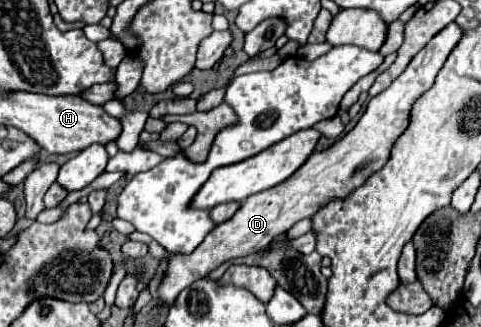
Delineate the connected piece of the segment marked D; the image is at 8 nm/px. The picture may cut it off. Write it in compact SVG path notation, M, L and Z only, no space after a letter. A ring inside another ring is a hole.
M451 22L447 28L443 28L443 32L431 38L431 42L409 62L405 72L397 80L393 80L387 90L369 100L365 114L359 118L357 126L351 132L339 138L333 146L321 152L313 152L307 164L303 164L303 168L299 168L295 176L291 176L291 180L285 180L283 184L277 184L277 188L269 188L267 192L257 192L255 196L247 198L239 212L227 222L219 224L211 234L207 234L193 254L175 254L169 260L167 276L159 288L161 302L173 304L183 288L193 284L195 280L205 278L223 262L267 248L295 222L311 218L311 214L317 214L333 200L347 198L353 190L365 184L367 176L379 172L387 164L395 140L407 130L413 104L435 84L435 76L451 54L451 48L459 42L459 36L459 26Z

